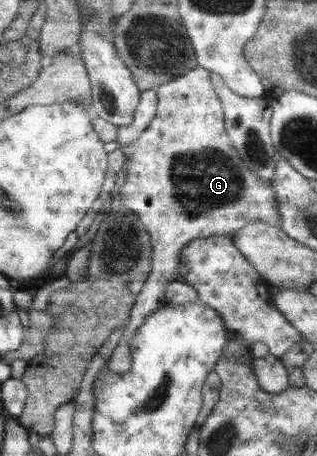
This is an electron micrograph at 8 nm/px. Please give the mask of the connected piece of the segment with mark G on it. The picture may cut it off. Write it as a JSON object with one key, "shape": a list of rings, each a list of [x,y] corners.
{"shape":[[[198,65],[195,69],[158,86],[156,96],[158,104],[151,123],[133,143],[120,145],[129,161],[127,178],[119,189],[121,203],[137,213],[139,222],[151,236],[153,259],[151,273],[135,298],[123,335],[104,366],[114,373],[127,373],[132,368],[131,355],[129,355],[130,341],[139,327],[145,323],[145,318],[153,311],[157,311],[166,300],[165,290],[171,282],[175,281],[177,261],[181,251],[187,247],[187,243],[215,235],[234,235],[251,222],[264,222],[281,228],[276,189],[272,181],[266,184],[258,178],[257,174],[249,171],[241,161],[238,151],[233,147],[224,126],[224,109],[214,90],[210,72]]]}

